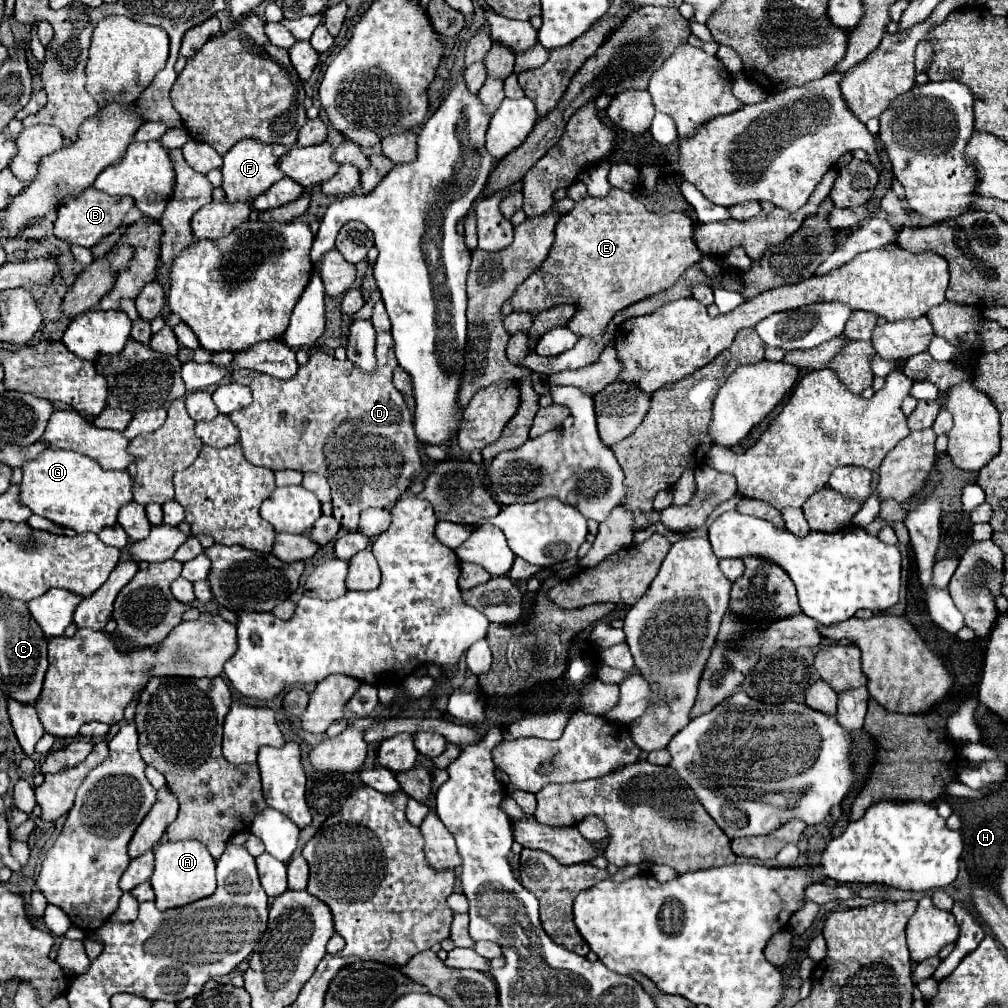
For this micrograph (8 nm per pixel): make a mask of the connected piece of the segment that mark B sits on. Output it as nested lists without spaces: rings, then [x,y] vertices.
[[[91,186],[91,188],[87,188],[87,192],[81,192],[79,196],[67,196],[67,200],[63,202],[63,208],[59,208],[59,212],[57,212],[55,236],[65,242],[71,242],[71,244],[91,248],[101,238],[105,238],[113,230],[117,230],[123,224],[123,218],[131,208],[133,208],[133,200],[129,196],[115,198],[115,196],[99,192],[97,188]]]

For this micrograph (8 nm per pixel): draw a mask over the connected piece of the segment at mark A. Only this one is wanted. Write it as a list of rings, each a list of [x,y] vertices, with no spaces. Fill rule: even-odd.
[[[197,840],[183,842],[163,842],[155,848],[155,872],[151,876],[151,886],[155,890],[155,906],[159,910],[179,908],[195,900],[207,898],[215,892],[215,860],[211,858],[205,844]]]

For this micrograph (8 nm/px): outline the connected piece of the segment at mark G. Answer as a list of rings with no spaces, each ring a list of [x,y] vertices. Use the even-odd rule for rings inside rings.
[[[47,448],[37,460],[29,460],[23,466],[21,502],[31,508],[33,514],[43,516],[59,526],[73,528],[75,532],[99,534],[107,526],[117,524],[119,510],[133,502],[133,480],[121,470],[103,470],[89,456],[71,450]]]

